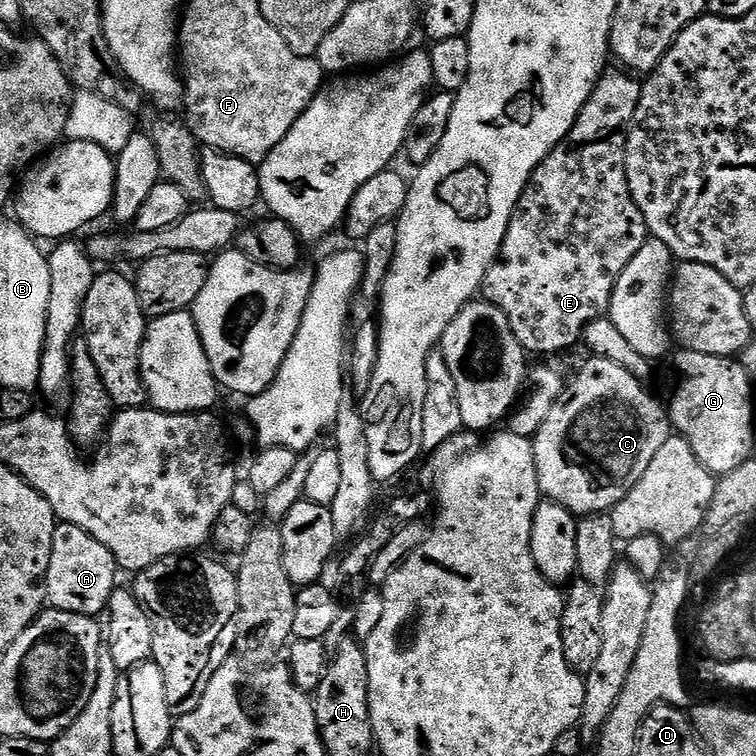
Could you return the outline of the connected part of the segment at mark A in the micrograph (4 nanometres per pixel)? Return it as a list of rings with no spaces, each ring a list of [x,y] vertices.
[[[57,523],[54,530],[54,542],[50,546],[50,566],[46,570],[44,579],[46,600],[51,607],[70,614],[99,617],[99,612],[103,613],[107,609],[112,593],[118,587],[116,572],[118,573],[118,565],[114,554],[110,554],[110,550],[106,550],[106,546],[102,546],[102,542],[98,542],[98,538],[90,538],[90,534],[86,534],[86,530],[73,524]]]

